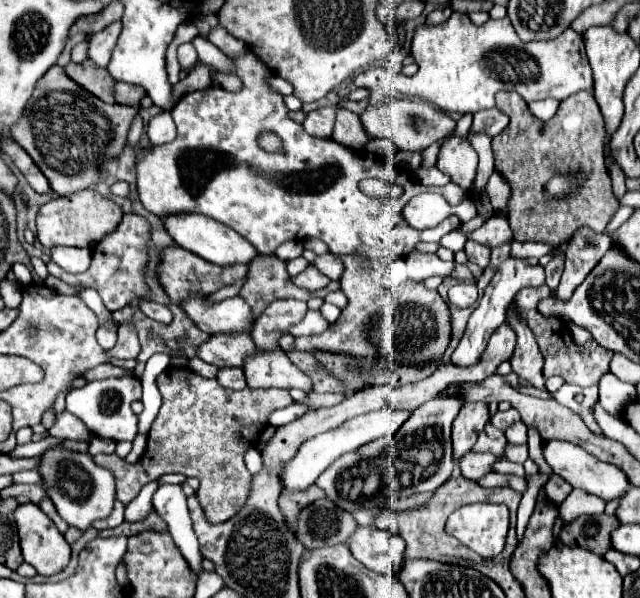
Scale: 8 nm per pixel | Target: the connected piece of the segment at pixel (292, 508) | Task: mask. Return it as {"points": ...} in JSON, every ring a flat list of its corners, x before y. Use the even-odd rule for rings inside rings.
{"points":[[311,486,307,490,303,490,303,492,297,492,297,494,283,490,281,496,279,496,279,508,281,508,283,516,287,518,287,526,295,532,295,522,299,518,299,512,305,506,309,506,311,502,315,502,315,500,319,500,323,496,325,496,325,492,319,490,317,486]]}

